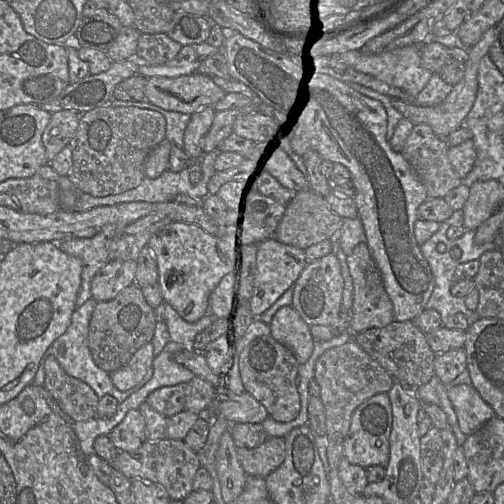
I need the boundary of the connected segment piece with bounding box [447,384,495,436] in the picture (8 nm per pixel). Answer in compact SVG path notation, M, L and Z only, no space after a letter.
M457 385L447 388L447 396L456 413L460 430L471 435L495 416L488 405L472 385Z

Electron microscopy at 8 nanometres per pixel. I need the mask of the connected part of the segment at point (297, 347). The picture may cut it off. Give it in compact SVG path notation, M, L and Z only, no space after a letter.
M292 306L277 311L270 323L273 338L288 348L301 365L306 363L314 349L314 338L309 326Z

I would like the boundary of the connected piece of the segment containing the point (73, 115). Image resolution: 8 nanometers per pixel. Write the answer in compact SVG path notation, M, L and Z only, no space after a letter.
M61 110L51 114L49 124L42 134L47 164L70 143L78 127L79 117L80 114L73 110Z

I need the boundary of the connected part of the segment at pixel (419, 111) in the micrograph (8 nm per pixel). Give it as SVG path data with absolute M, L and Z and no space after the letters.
M496 28L488 29L481 39L471 48L468 48L468 60L463 79L452 87L451 92L443 102L435 106L418 106L414 102L400 99L392 99L392 105L404 118L408 119L414 126L426 124L440 138L447 139L450 133L464 125L465 119L470 112L476 99L478 91L478 69L481 59L489 54L489 50L496 38Z

